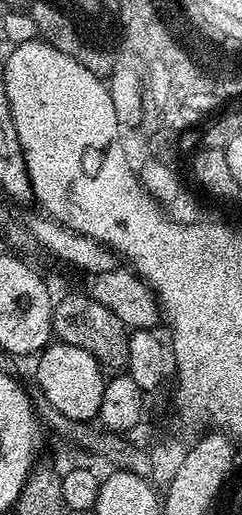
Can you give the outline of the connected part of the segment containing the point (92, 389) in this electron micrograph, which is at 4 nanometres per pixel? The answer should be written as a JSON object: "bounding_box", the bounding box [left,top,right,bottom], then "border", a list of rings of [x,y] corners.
{"bounding_box":[36,342,107,421],"border":[[[53,342],[40,353],[39,359],[36,387],[58,412],[79,421],[96,421],[107,377],[95,357],[87,354],[87,350],[79,350],[79,346]]]}

